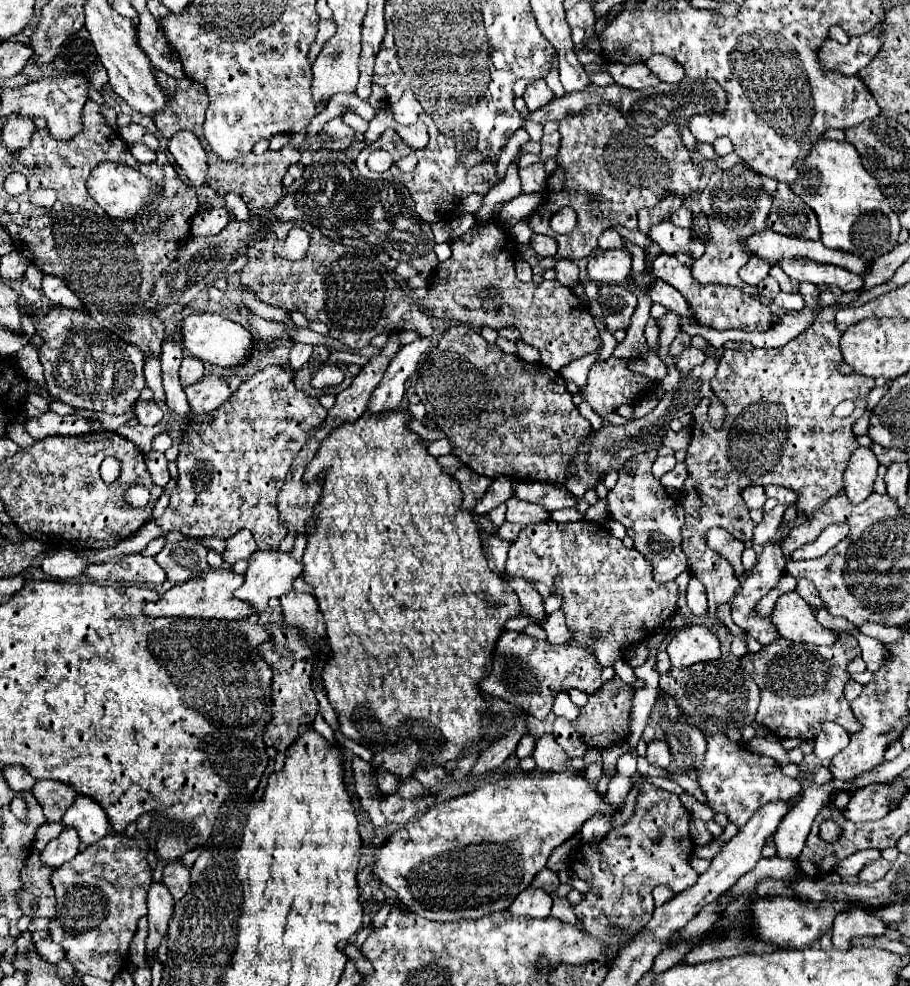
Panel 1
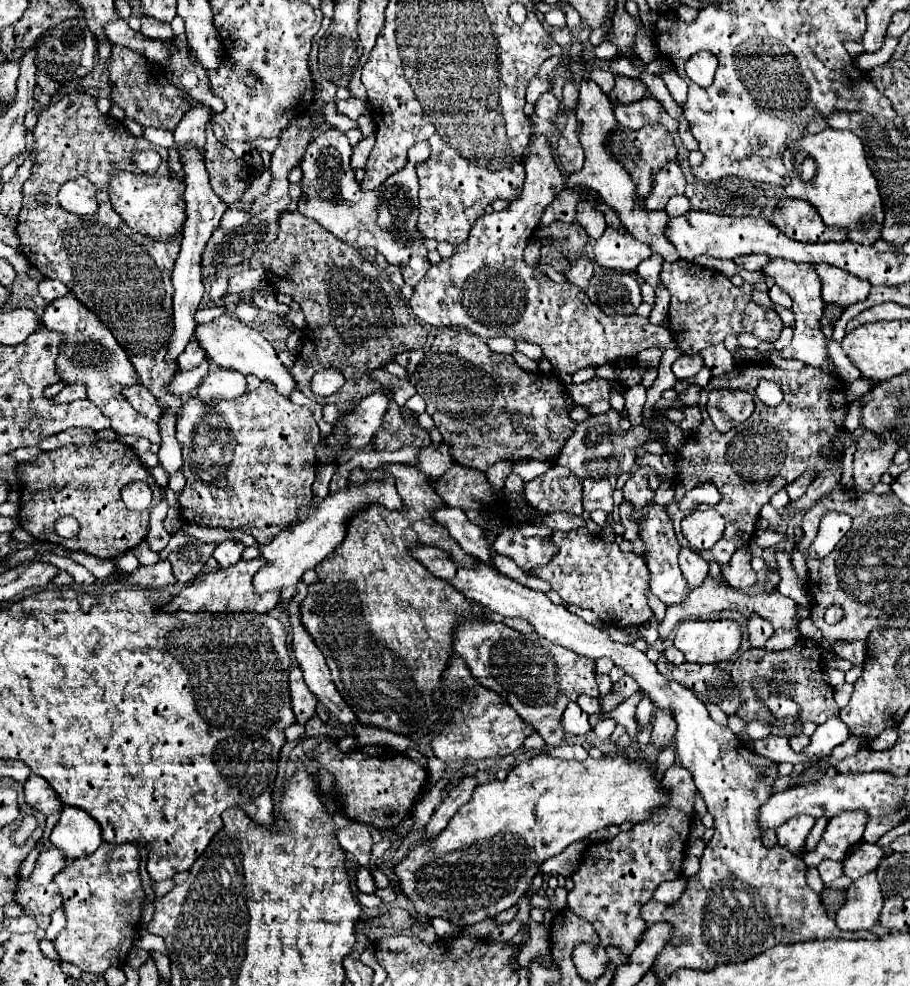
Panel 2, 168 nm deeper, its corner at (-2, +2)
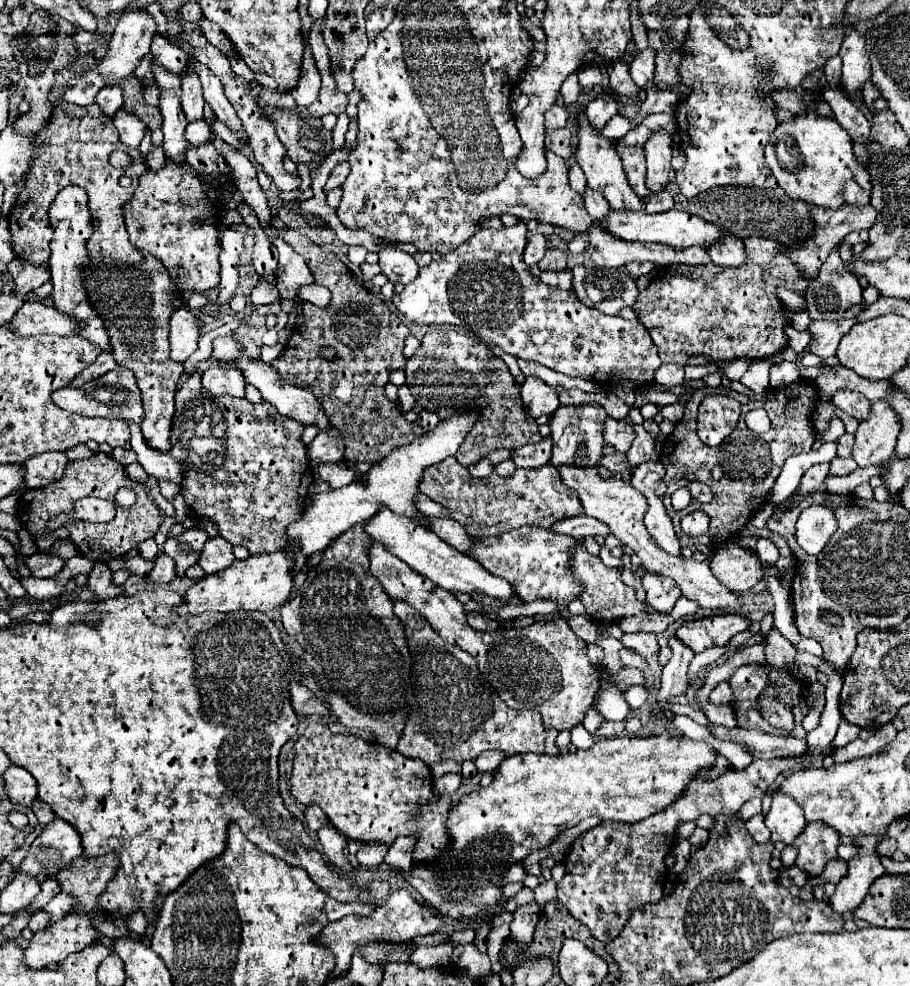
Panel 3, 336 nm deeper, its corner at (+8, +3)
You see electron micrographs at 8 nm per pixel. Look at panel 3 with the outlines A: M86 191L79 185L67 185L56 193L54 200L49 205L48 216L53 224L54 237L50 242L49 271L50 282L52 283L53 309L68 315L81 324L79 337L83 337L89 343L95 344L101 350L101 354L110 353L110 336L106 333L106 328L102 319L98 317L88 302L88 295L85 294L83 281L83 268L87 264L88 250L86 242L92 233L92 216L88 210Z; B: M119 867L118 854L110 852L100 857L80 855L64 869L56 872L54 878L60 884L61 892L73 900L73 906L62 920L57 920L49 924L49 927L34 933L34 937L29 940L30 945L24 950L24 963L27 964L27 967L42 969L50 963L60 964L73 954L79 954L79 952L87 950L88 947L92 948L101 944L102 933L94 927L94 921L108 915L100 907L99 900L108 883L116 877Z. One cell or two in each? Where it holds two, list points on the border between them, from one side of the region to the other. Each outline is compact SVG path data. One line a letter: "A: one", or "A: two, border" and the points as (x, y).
A: one
B: one

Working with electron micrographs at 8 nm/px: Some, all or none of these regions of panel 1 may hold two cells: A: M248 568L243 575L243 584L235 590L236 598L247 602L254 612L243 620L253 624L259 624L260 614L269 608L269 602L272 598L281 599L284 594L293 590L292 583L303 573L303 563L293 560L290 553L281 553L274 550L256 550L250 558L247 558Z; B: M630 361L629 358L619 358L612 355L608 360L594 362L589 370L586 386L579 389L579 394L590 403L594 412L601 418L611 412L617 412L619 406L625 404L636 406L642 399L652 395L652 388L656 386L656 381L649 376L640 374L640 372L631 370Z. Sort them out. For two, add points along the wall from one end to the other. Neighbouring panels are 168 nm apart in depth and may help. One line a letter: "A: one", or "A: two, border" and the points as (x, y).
A: one
B: one

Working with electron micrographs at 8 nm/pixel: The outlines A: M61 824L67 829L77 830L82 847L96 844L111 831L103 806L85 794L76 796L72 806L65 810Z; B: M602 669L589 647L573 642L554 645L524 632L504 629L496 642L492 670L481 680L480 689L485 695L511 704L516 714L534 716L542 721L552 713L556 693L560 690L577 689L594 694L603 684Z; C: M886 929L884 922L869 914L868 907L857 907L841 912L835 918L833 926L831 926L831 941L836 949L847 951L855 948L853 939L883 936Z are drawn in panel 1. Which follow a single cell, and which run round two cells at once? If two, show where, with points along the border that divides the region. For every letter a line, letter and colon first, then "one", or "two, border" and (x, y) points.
A: one
B: one
C: one

